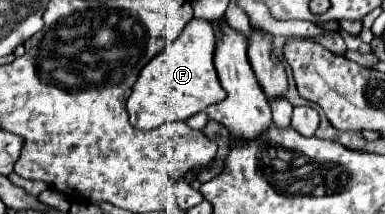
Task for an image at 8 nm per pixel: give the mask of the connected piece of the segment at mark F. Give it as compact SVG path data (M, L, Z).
M193 18L183 28L181 36L165 46L139 74L133 92L127 100L131 124L141 130L153 130L165 122L185 122L189 116L205 110L211 104L225 100L225 90L219 84L215 66L215 30L211 22Z

